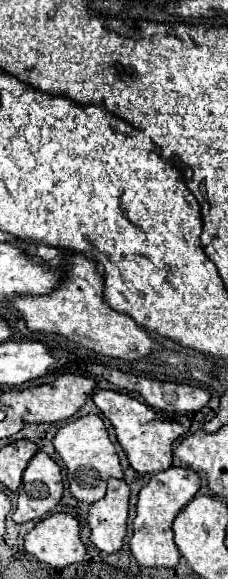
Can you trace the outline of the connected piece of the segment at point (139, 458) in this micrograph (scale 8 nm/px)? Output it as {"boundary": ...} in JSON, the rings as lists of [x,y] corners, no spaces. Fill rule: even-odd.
{"boundary":[[[99,391],[99,393],[93,395],[93,403],[103,411],[103,415],[117,429],[117,441],[125,449],[127,459],[129,459],[129,463],[131,463],[131,467],[135,471],[139,471],[139,473],[157,473],[157,471],[169,469],[173,465],[173,443],[181,435],[169,439],[167,433],[165,433],[167,429],[163,425],[163,423],[169,423],[173,419],[169,419],[167,415],[163,415],[159,411],[153,411],[145,403],[139,403],[137,399],[133,399],[133,397],[125,395],[125,393],[117,393],[117,391]],[[153,441],[157,441],[157,443],[153,443]]]}

